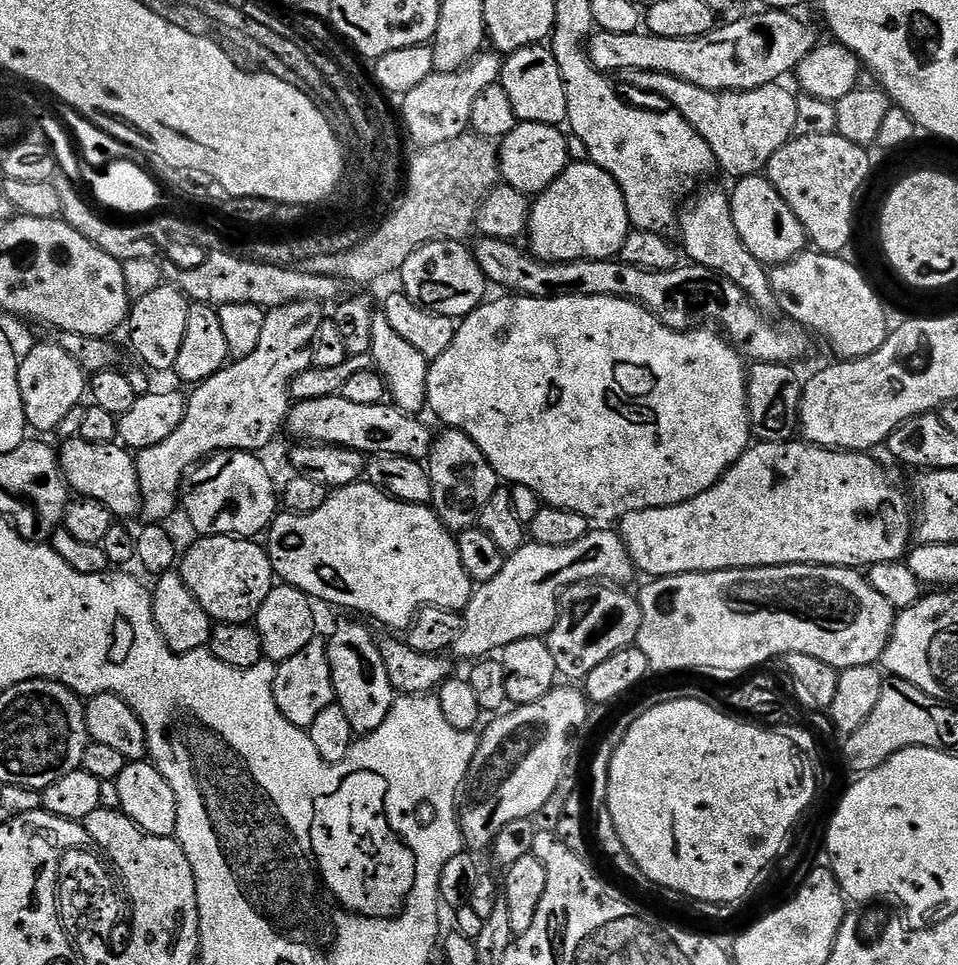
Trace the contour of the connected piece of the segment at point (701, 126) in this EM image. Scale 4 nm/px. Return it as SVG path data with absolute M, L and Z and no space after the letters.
M630 72L626 80L632 88L661 96L671 111L686 118L686 122L690 122L690 126L694 126L714 150L719 171L729 172L732 178L763 173L770 158L793 139L796 130L797 93L783 88L780 82L745 92L715 92L661 72Z

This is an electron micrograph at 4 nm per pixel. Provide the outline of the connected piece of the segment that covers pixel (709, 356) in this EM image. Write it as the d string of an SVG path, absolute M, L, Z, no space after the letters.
M504 294L501 300L489 299L459 321L450 350L428 366L427 407L444 423L443 427L466 434L486 454L501 481L509 485L530 486L545 505L582 514L589 522L618 522L634 510L674 506L698 498L714 486L742 458L754 437L748 417L748 368L741 356L719 331L701 326L691 332L666 327L660 319L635 304L613 296L567 296L543 300L533 296Z

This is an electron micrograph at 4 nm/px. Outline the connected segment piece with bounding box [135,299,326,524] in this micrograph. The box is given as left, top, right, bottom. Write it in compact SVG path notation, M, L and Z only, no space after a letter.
M313 299L299 300L271 309L262 322L262 342L254 354L241 360L232 360L218 374L206 378L191 389L186 400L186 414L178 422L178 430L170 438L158 442L158 446L139 449L135 453L138 482L140 483L140 507L147 523L160 524L167 516L178 512L182 489L189 471L217 452L259 453L288 423L292 380L306 369L313 367L312 346L316 335L326 319L325 305Z

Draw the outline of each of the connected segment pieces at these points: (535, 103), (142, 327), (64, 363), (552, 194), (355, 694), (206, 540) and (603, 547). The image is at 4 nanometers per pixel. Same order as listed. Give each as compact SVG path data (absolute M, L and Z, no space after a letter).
M534 44L518 49L501 63L498 82L506 90L510 103L514 105L517 121L525 124L557 126L567 121L566 86L562 82L562 74L558 70L558 62L554 58L551 47Z
M165 282L158 290L146 294L146 298L135 301L128 313L126 333L136 356L145 369L171 373L182 351L182 338L186 338L186 314L189 299L175 283Z
M59 343L40 344L37 348L32 348L28 352L28 357L20 360L20 369L18 370L18 386L22 394L24 403L24 419L29 429L37 428L40 432L55 433L56 428L66 418L66 413L74 410L74 406L82 403L86 396L86 373L66 350L60 348Z
M591 162L569 163L566 171L546 191L539 193L532 204L532 212L528 215L527 247L538 260L554 262L570 262L571 260L611 260L619 257L622 242L626 242L630 225L626 198L622 198L622 190L606 170L602 170Z
M340 624L336 633L326 640L336 703L342 706L353 733L360 738L376 732L378 726L386 722L386 714L390 714L398 695L390 682L377 637L372 637L371 630L367 628L369 625L364 624Z
M200 536L197 541L197 544L189 546L185 556L183 553L178 564L179 574L186 582L188 589L198 598L202 608L216 624L252 624L262 602L266 602L274 586L272 563L265 545L255 539L239 536Z
M589 530L588 533L582 538L578 538L578 542L570 542L570 546L542 546L535 542L525 542L514 555L507 557L502 566L502 571L498 573L498 578L490 578L490 582L479 585L473 591L470 602L462 609L462 615L464 621L462 622L462 630L458 633L458 638L454 643L452 643L450 652L457 661L468 660L467 662L475 662L478 660L483 660L485 658L491 657L493 654L499 653L501 650L510 647L514 642L519 640L525 640L526 638L544 638L547 637L548 632L554 626L554 622L560 616L560 602L559 595L564 589L568 588L572 584L577 584L583 580L598 580L601 582L624 582L620 580L628 580L634 573L634 565L630 554L626 550L624 545L624 540L620 536L619 531L612 530L612 532L596 532L596 530Z

